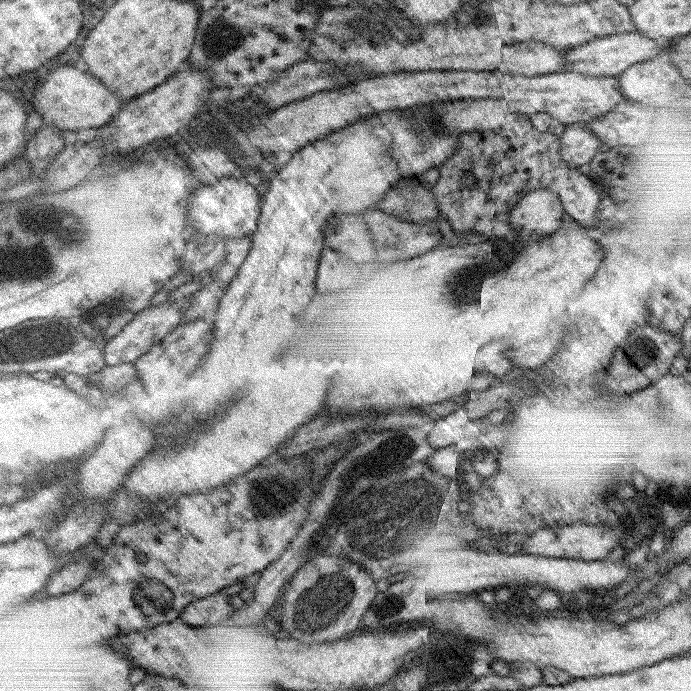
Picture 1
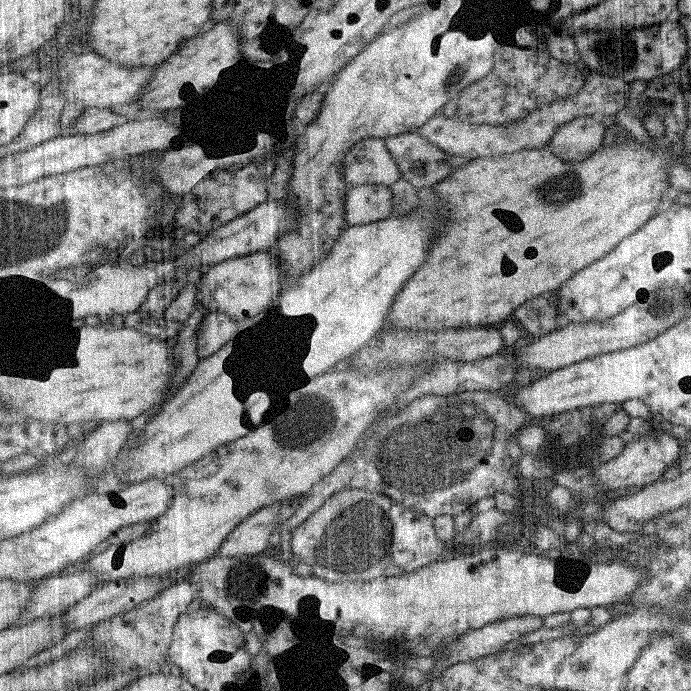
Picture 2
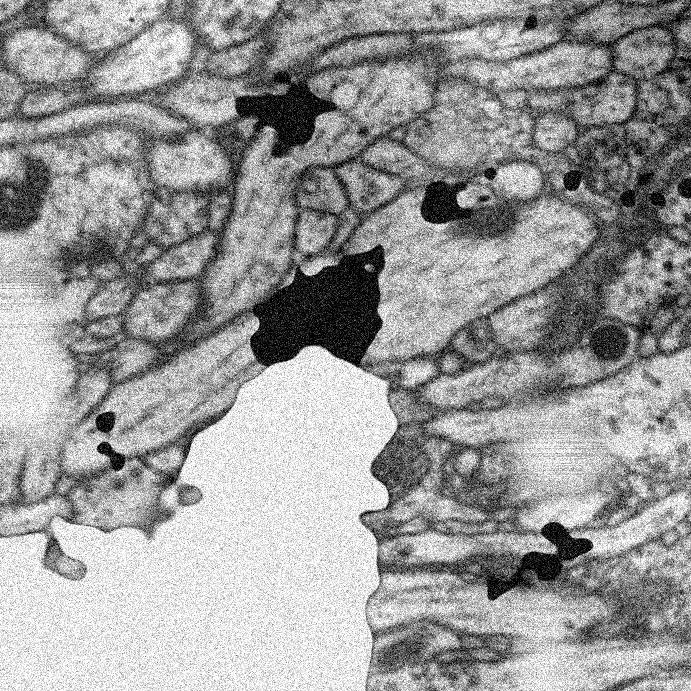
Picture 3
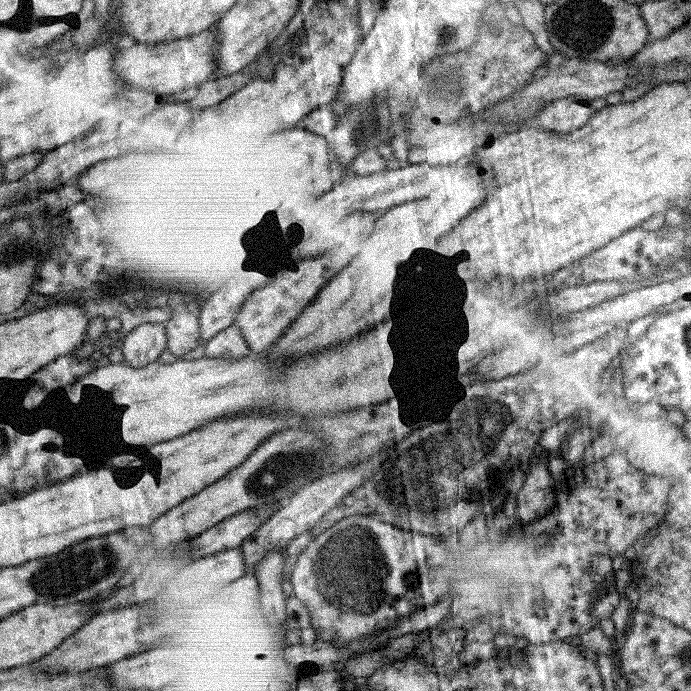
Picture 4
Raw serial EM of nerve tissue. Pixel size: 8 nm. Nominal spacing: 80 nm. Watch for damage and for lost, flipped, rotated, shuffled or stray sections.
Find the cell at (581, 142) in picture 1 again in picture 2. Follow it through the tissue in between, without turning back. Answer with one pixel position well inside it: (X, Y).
(604, 97)

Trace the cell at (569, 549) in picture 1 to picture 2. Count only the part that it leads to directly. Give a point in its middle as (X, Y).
(643, 462)

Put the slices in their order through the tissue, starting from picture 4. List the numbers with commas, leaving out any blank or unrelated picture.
4, 2, 3, 1

